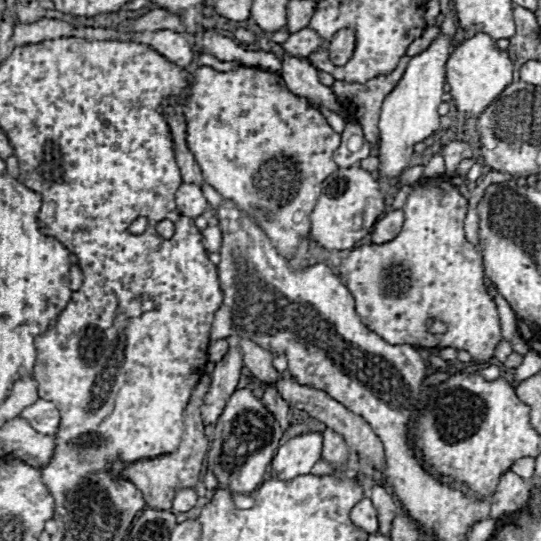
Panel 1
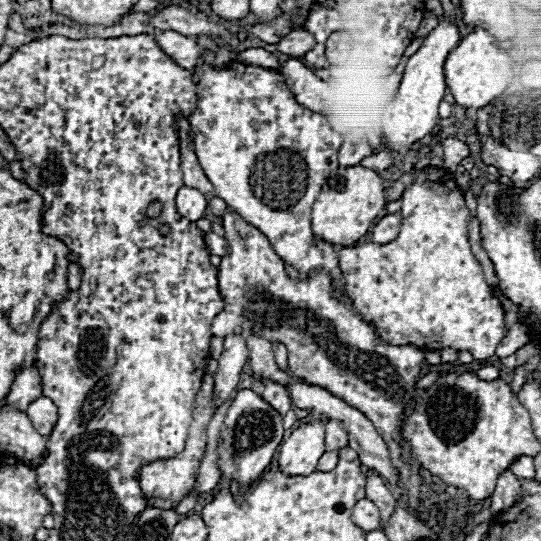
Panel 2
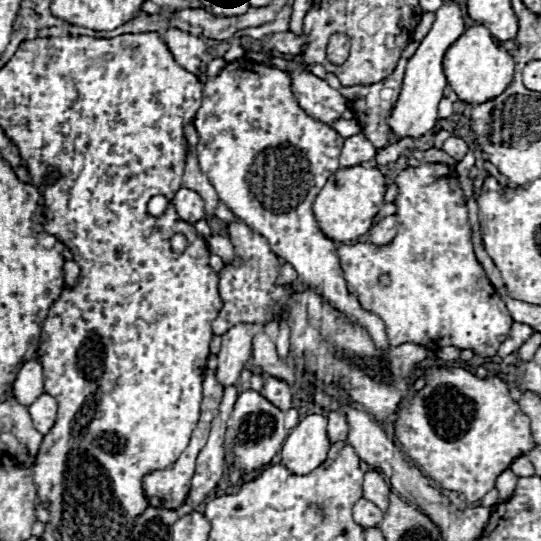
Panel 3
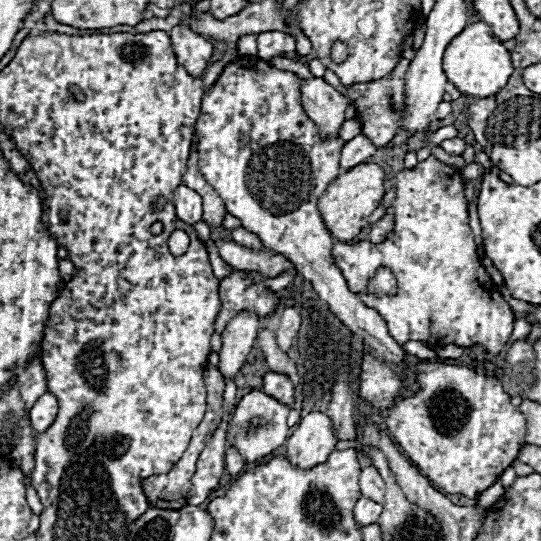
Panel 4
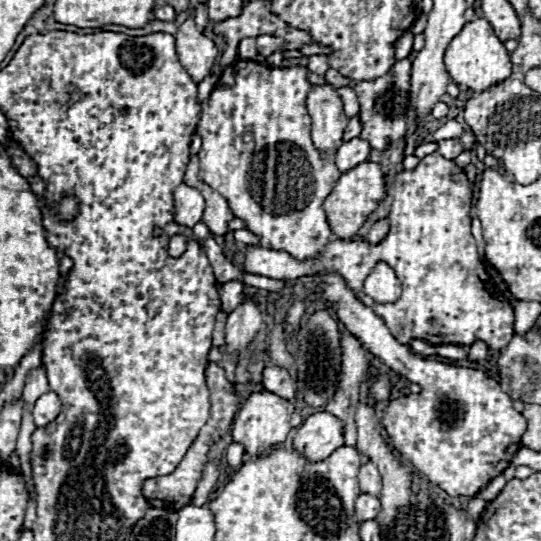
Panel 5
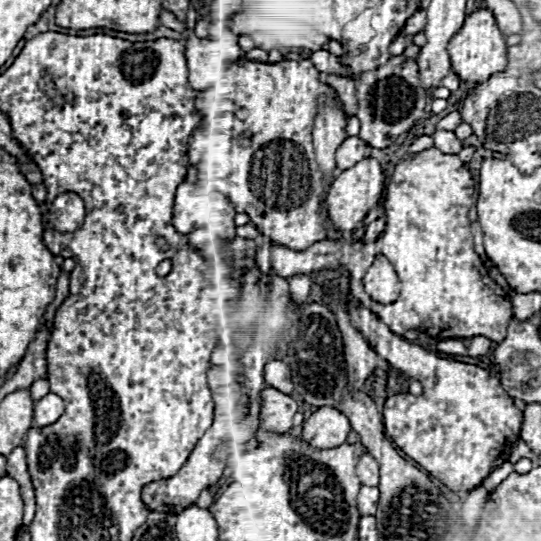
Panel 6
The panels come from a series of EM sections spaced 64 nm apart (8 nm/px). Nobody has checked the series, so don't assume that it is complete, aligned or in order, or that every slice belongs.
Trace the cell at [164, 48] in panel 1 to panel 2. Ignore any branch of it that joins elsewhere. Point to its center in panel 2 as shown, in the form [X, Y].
[185, 52]

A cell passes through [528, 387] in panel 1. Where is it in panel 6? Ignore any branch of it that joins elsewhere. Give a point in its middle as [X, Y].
[537, 432]

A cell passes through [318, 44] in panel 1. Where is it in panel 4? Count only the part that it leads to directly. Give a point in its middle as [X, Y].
[273, 43]

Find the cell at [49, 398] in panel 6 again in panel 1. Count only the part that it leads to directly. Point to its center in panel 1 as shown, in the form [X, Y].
[44, 417]

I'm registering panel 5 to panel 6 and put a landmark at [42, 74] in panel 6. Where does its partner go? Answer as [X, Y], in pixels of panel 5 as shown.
[42, 70]

